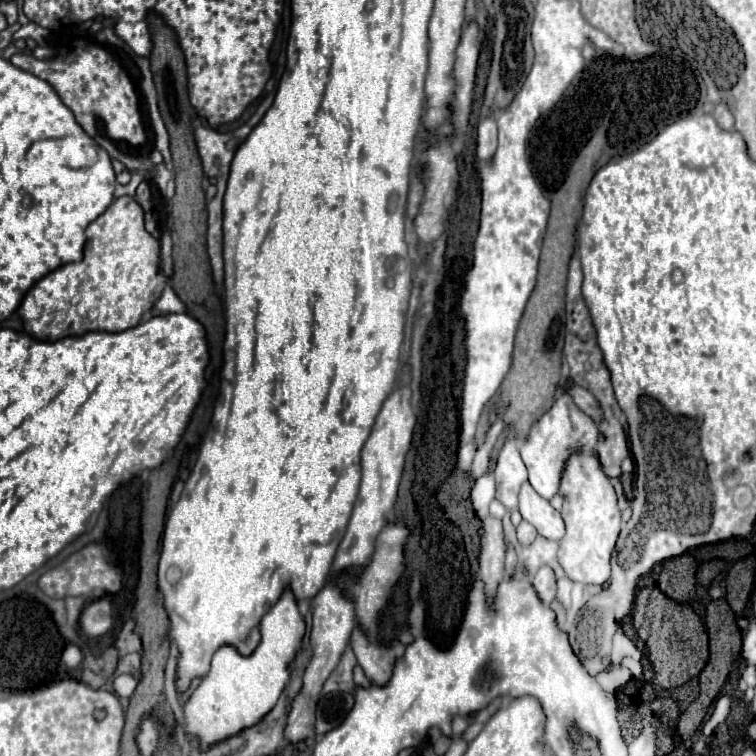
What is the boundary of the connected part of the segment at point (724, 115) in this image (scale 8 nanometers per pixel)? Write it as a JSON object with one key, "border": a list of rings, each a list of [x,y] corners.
{"border":[[[717,104],[713,116],[717,118],[717,122],[719,122],[719,126],[721,126],[723,130],[731,130],[731,128],[733,128],[733,114],[731,114],[731,110],[727,108],[727,104]]]}

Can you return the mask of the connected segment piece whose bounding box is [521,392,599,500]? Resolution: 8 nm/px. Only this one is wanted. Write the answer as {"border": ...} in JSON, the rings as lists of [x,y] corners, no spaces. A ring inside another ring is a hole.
{"border":[[[569,392],[559,394],[553,408],[545,412],[537,424],[533,424],[529,438],[521,444],[521,458],[523,458],[523,464],[527,466],[529,484],[533,486],[533,490],[539,496],[551,500],[559,490],[561,474],[563,474],[569,454],[573,450],[591,452],[597,444],[597,436],[599,436],[599,430],[595,422],[587,414],[583,414],[575,406],[575,402],[571,402],[571,394]]]}

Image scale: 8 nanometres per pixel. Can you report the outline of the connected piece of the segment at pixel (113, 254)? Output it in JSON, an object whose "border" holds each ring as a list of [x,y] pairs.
{"border":[[[121,196],[87,226],[85,258],[79,264],[63,264],[27,292],[19,314],[29,334],[57,340],[93,330],[123,332],[141,322],[167,284],[161,272],[161,242],[145,230],[143,214],[135,198]]]}

